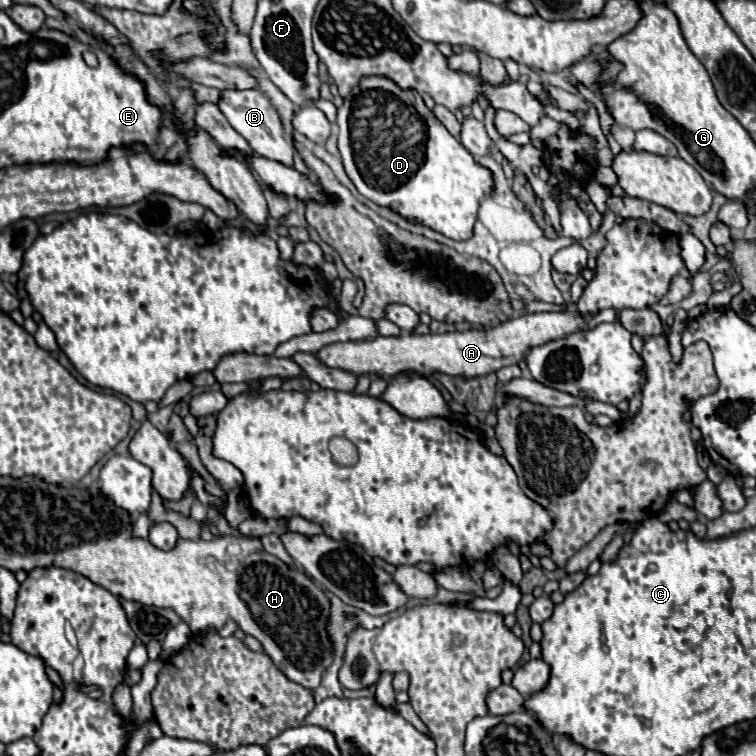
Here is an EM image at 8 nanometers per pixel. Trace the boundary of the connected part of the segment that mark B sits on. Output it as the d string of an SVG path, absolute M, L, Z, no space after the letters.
M224 89L220 93L218 109L224 113L228 123L248 141L250 149L256 155L280 161L284 165L292 165L294 147L292 147L292 143L288 143L284 139L284 127L282 127L282 121L280 121L280 115L276 111L276 107L272 105L272 101L260 89L246 89L246 91Z

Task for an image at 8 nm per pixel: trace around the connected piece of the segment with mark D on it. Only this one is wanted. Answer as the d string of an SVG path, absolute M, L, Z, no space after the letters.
M364 77L352 91L350 111L350 139L354 161L368 187L358 187L362 195L382 207L390 207L410 221L418 221L450 239L470 239L478 217L480 201L492 195L494 177L492 171L474 161L464 145L436 121L436 115L424 105L420 93L414 89L400 89L388 77Z

